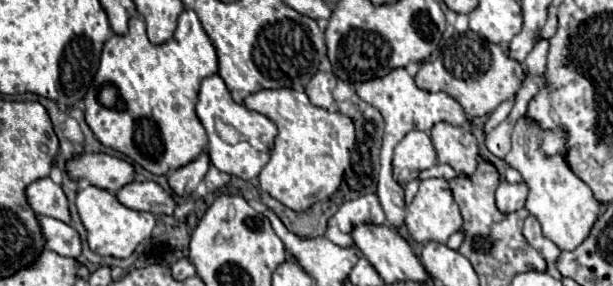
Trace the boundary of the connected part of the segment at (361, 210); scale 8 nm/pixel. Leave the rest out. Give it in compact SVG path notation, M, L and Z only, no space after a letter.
M365 194L357 200L345 202L327 220L327 228L337 226L345 234L351 234L351 230L361 224L385 224L385 214L375 194Z

